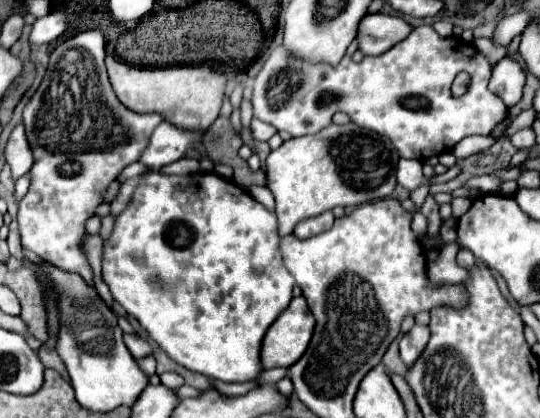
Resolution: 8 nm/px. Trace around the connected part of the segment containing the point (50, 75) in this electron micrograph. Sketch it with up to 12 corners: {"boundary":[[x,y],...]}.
{"boundary":[[99,30],[25,106],[21,246],[93,286],[83,240],[163,114],[115,96]]}

